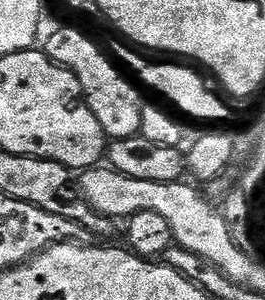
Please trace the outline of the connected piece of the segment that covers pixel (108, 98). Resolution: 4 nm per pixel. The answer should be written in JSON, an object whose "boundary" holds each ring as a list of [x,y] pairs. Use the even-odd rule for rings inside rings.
{"boundary":[[[62,27],[46,39],[44,50],[53,63],[58,63],[76,77],[92,117],[100,121],[100,129],[111,140],[127,139],[140,132],[140,113],[144,106],[142,95],[114,68],[114,63],[85,35],[74,27]]]}

